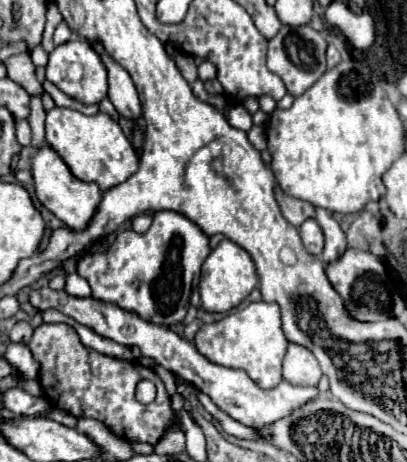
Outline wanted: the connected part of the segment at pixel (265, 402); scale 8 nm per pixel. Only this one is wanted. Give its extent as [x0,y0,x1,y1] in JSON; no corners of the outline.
[30,288,318,428]

